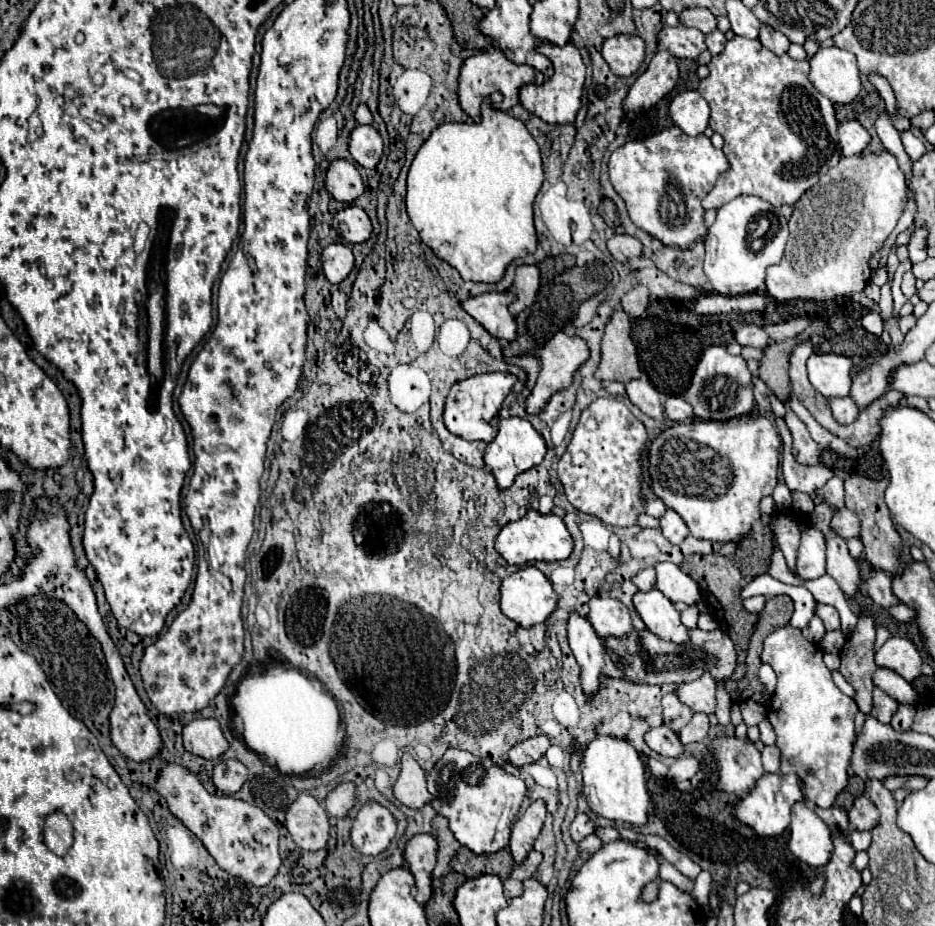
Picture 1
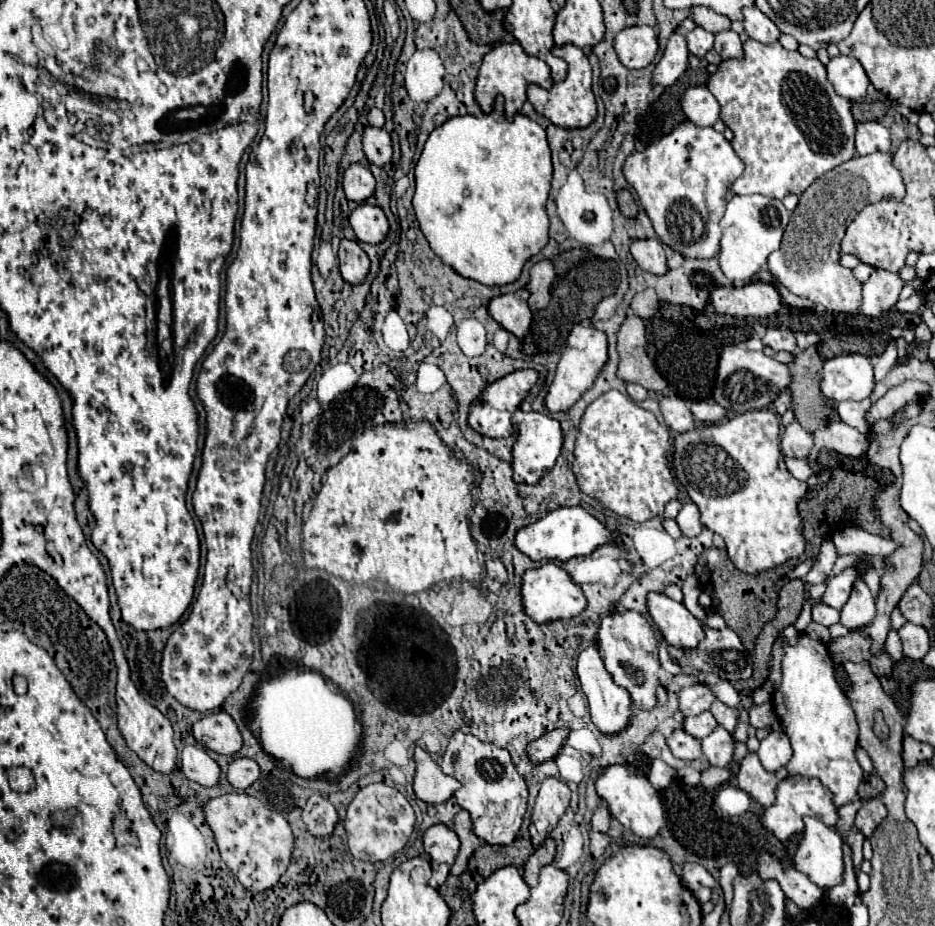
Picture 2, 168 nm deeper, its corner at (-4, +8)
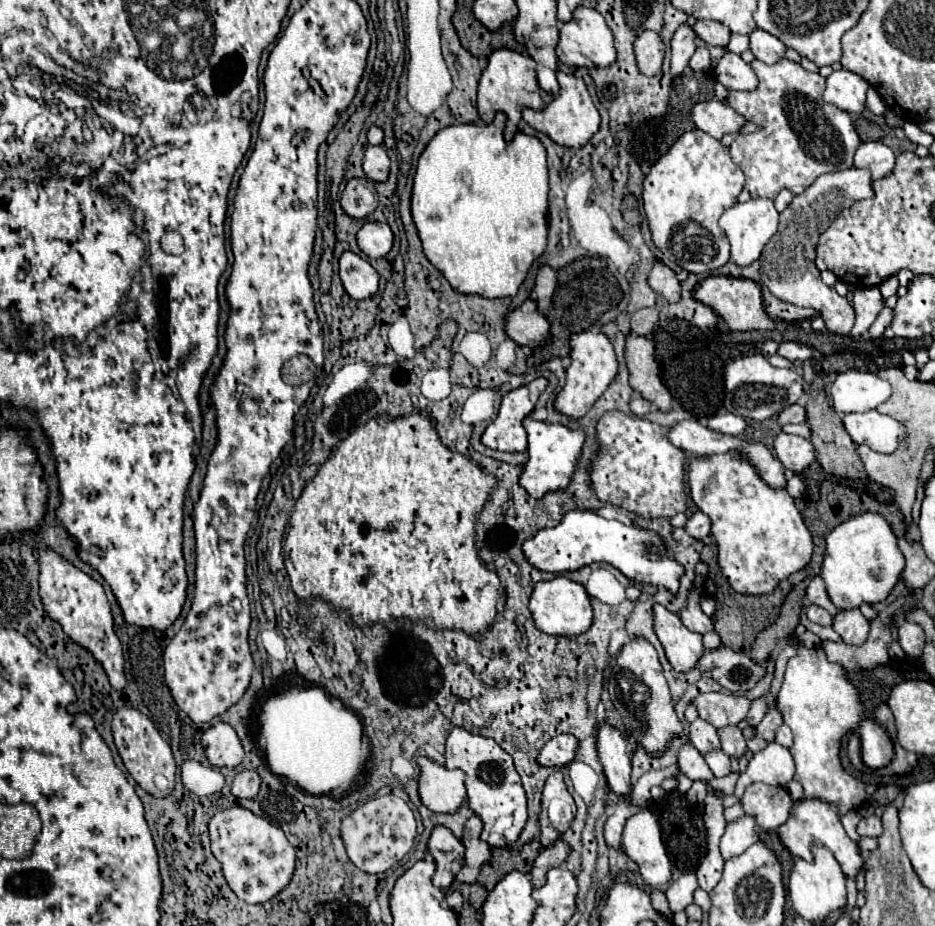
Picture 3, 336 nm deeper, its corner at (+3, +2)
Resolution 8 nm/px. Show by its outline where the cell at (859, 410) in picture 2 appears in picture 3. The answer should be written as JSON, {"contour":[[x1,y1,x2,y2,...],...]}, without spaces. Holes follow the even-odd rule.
{"contour":[[878,411,848,413,842,415,842,421,854,443,868,445,870,449,886,455,894,453,908,437,908,431,900,421]]}

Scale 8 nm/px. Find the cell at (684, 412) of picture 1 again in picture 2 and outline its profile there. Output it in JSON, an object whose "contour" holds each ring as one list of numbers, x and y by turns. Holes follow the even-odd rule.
{"contour":[[703,399,703,401,691,401,689,403,689,411,693,415,695,421,701,421,701,423,715,423,715,421,721,421,727,411,721,409,713,399]]}

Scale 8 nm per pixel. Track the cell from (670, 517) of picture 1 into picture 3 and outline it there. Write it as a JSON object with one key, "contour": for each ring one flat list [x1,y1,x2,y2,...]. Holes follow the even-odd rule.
{"contour":[[696,511,696,513,688,519,688,523,686,523,684,529,686,529,692,537,696,537,696,539,706,539,706,537,710,535,710,517,704,515,702,511]]}

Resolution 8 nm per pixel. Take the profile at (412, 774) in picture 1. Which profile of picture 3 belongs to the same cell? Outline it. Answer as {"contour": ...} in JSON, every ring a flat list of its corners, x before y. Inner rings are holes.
{"contour":[[428,757,416,759,420,765,420,799,434,813,456,813,466,799,464,779,460,769,446,769]]}

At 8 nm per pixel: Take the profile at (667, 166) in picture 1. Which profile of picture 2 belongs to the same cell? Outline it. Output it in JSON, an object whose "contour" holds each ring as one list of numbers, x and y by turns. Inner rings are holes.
{"contour":[[683,121,669,135,647,145,643,151,631,153,625,159,623,175,627,183,633,185,633,189,637,191,639,203,651,219,657,237,685,257,703,259,717,255,717,245,721,241,719,219,725,213,723,199,729,191,729,185,743,173,743,169,743,161,735,155,731,143,721,133,717,133,713,127,697,127,691,121]]}

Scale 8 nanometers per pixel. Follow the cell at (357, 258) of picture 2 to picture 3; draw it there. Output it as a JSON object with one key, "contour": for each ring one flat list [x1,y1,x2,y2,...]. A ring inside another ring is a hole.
{"contour":[[346,251,340,257,340,279,346,293,354,299,370,299,378,293,380,275,366,259,352,251]]}

